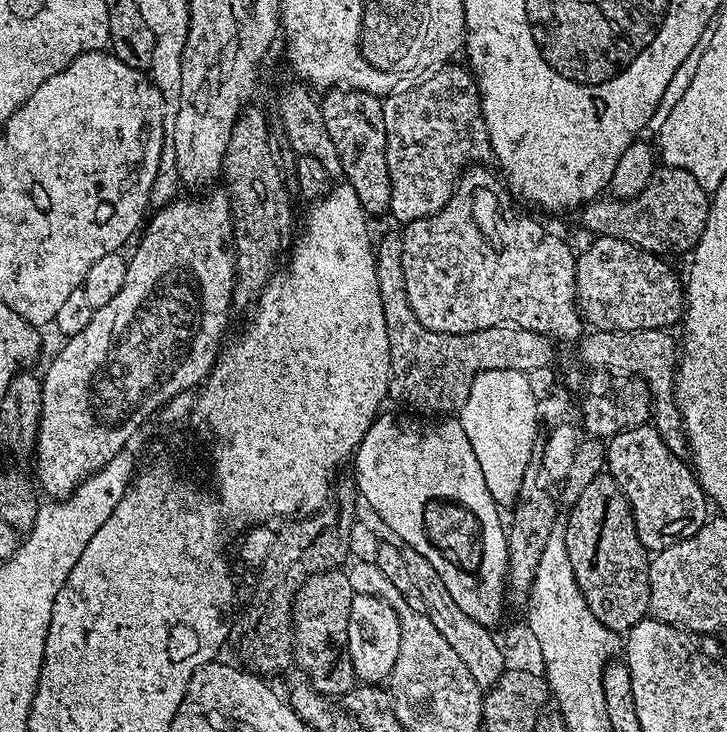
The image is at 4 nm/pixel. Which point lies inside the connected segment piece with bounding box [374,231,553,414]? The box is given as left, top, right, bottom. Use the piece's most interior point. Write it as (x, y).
(431, 371)

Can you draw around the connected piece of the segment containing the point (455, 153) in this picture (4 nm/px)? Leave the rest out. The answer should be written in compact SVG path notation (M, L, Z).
M449 62L424 77L423 80L391 96L383 97L386 118L386 166L390 166L390 216L401 220L401 225L434 216L451 198L461 171L470 162L493 159L490 134L480 105L480 91L476 77L463 63Z

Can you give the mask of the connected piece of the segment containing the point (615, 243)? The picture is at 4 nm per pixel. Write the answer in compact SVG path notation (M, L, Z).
M596 236L593 244L576 258L576 307L593 329L602 332L629 332L639 328L671 329L684 318L686 288L676 272L655 252L634 246L617 236Z

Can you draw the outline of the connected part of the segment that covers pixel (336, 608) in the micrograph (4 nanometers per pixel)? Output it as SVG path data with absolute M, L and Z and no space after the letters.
M333 570L306 578L292 603L292 629L296 635L294 664L304 671L303 679L321 696L343 698L358 683L348 645L353 595L347 571Z

